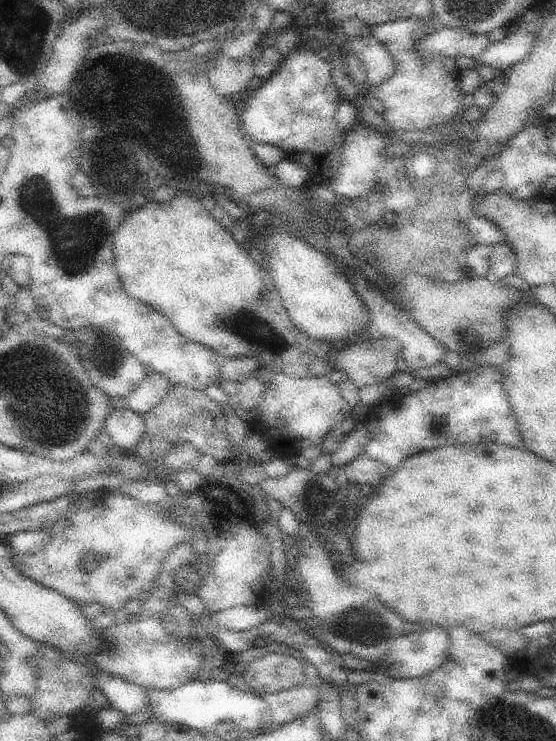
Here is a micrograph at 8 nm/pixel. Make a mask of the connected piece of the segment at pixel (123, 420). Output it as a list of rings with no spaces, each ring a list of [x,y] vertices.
[[[113,408],[105,418],[105,430],[115,442],[115,452],[135,454],[135,448],[145,432],[145,420],[131,408]]]

